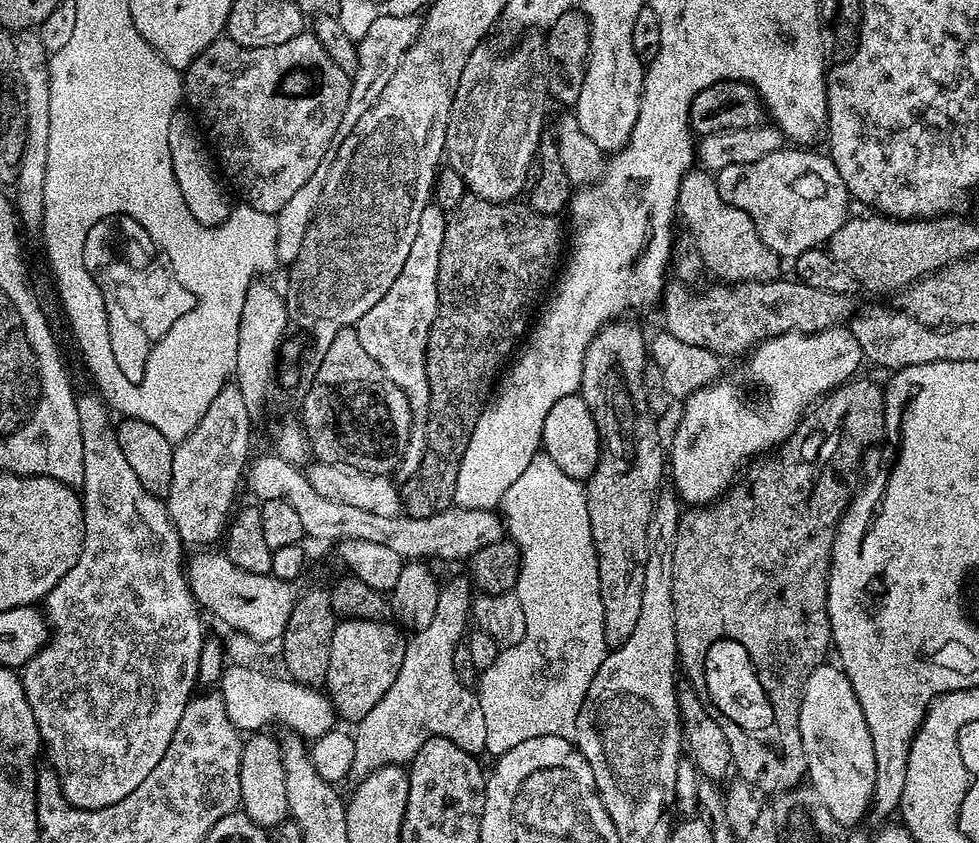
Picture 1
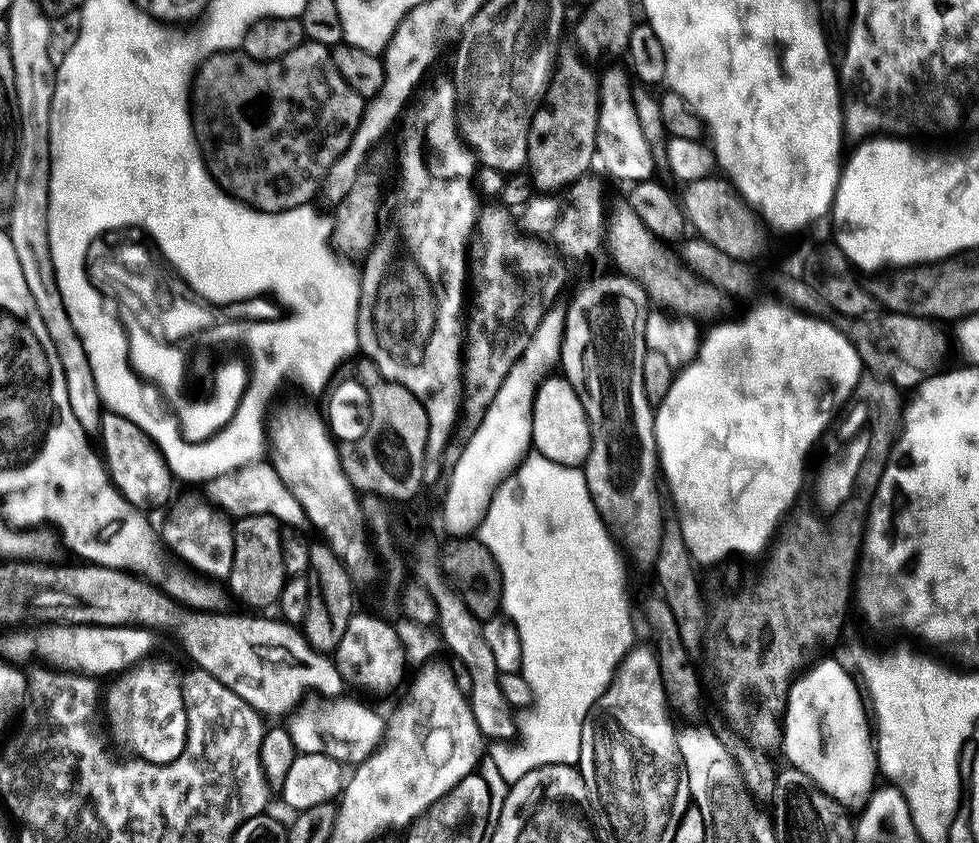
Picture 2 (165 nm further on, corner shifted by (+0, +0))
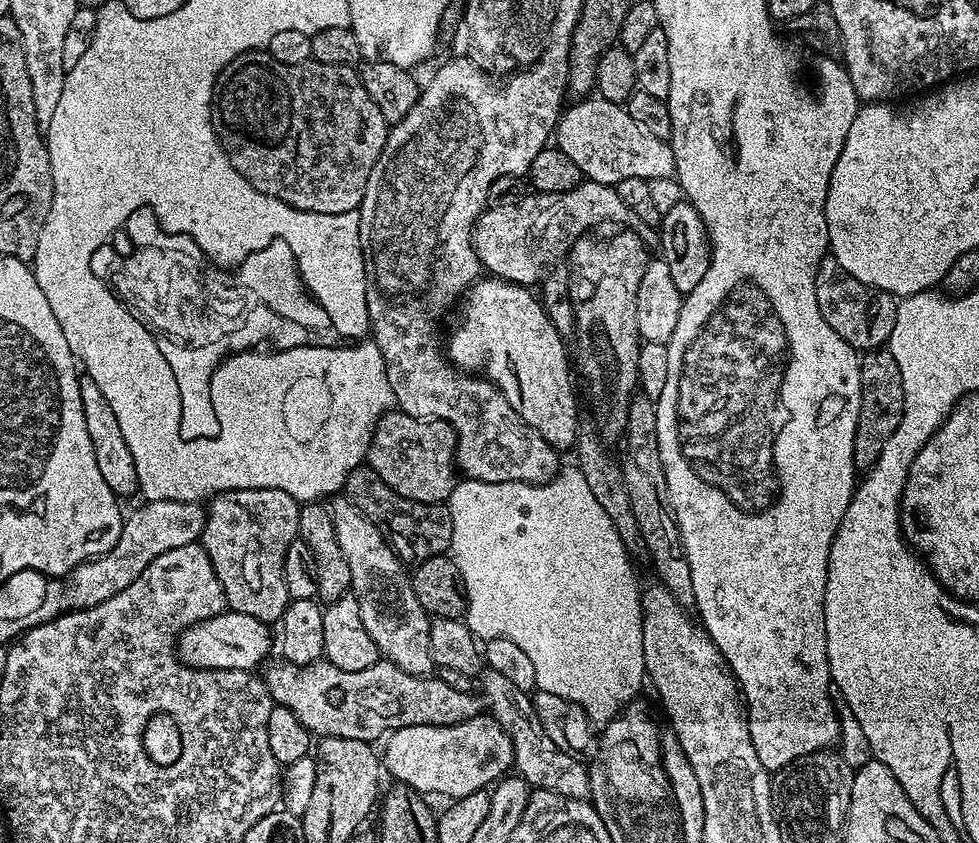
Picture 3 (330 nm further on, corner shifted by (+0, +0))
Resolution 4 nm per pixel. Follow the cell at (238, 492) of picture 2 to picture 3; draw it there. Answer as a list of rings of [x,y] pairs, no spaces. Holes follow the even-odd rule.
[[[160,499],[145,501],[141,505],[125,517],[122,534],[107,554],[85,560],[65,577],[53,577],[47,581],[44,599],[31,618],[33,623],[44,623],[67,612],[93,608],[126,590],[142,570],[166,550],[199,541],[207,516],[205,507],[199,501]]]

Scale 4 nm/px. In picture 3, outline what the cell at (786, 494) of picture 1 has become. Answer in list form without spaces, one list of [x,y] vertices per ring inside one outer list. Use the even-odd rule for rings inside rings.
[[[886,350],[865,351],[860,362],[860,409],[854,434],[854,462],[857,469],[871,468],[882,446],[890,439],[890,434],[898,430],[898,422],[902,422],[903,405],[902,370],[898,370],[894,354]]]

